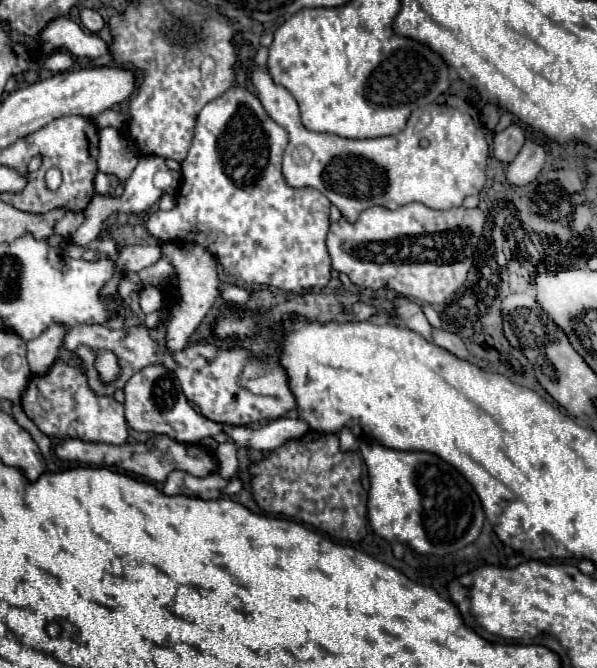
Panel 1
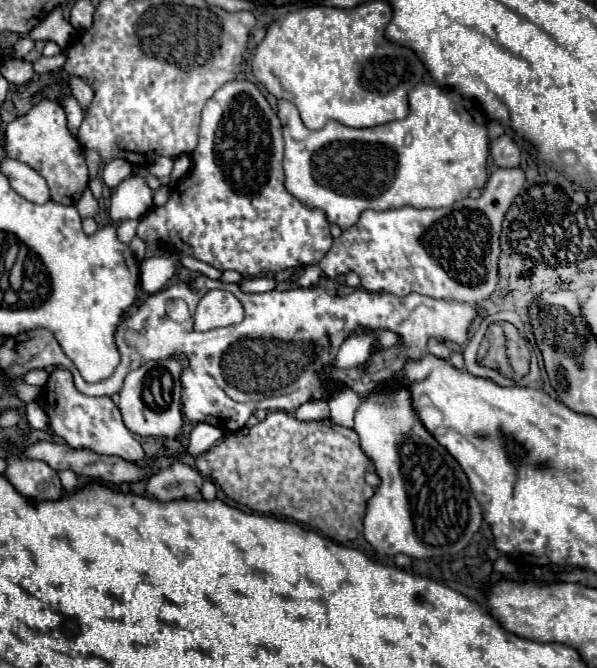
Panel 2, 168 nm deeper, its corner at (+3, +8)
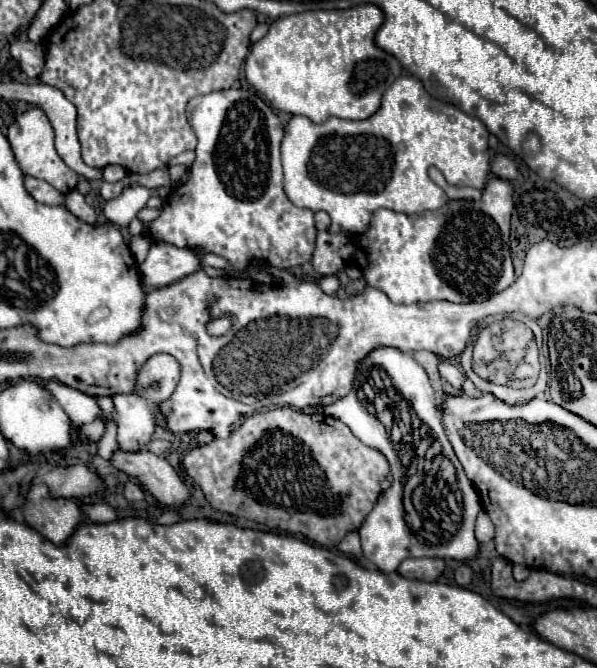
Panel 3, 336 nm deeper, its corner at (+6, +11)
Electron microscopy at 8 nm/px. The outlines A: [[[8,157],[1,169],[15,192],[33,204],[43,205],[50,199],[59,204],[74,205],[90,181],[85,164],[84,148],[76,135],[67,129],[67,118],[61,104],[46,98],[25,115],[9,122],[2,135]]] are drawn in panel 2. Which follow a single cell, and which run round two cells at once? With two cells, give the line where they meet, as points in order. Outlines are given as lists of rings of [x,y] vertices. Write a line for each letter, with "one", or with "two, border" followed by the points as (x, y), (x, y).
A: two, border (7, 157), (18, 159), (32, 167), (48, 185), (51, 198)

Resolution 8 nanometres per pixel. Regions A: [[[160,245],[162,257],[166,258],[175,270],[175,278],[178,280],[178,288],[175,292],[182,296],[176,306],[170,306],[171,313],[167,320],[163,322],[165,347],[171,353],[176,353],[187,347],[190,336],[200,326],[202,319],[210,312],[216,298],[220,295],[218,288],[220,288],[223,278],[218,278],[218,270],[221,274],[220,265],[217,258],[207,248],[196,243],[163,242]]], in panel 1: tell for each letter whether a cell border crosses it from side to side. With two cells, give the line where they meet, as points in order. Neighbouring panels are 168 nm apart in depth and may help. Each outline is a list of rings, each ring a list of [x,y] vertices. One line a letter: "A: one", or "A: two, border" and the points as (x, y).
A: one

